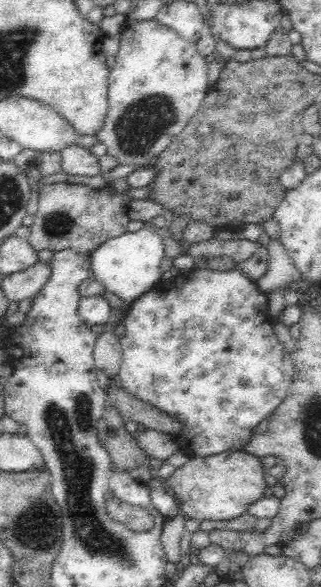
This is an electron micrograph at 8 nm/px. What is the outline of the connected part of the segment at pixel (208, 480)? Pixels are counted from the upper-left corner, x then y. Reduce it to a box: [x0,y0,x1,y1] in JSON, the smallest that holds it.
[165,450,266,522]

